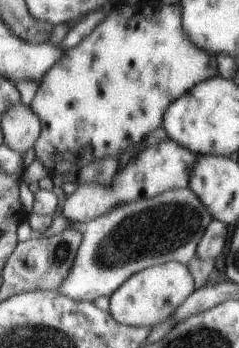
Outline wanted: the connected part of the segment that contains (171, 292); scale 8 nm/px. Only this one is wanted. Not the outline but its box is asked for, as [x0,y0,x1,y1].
[110,262,196,327]

